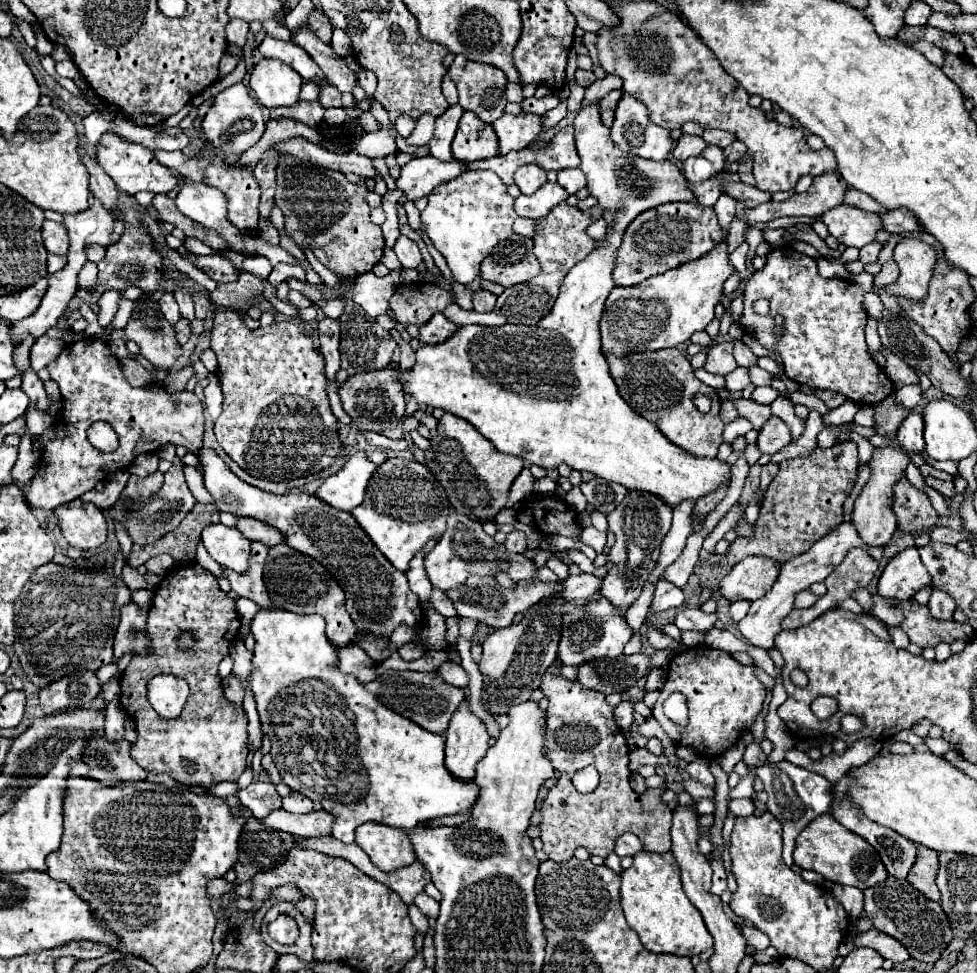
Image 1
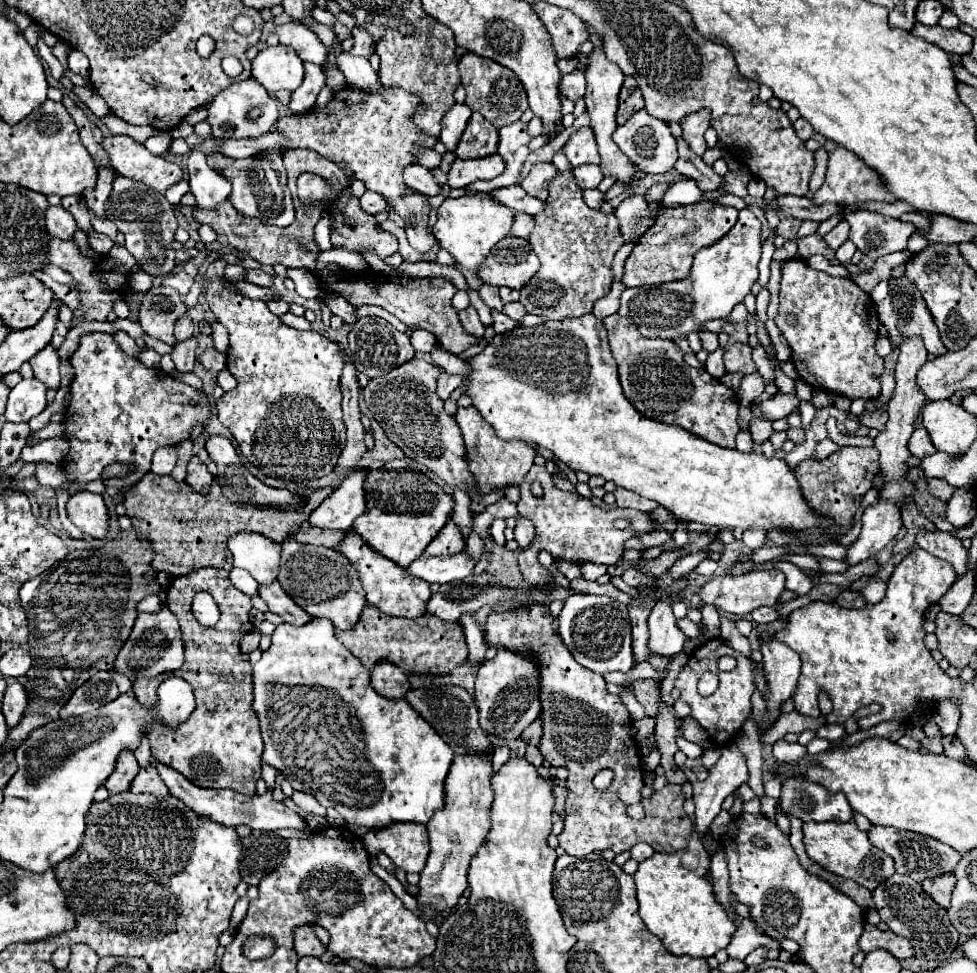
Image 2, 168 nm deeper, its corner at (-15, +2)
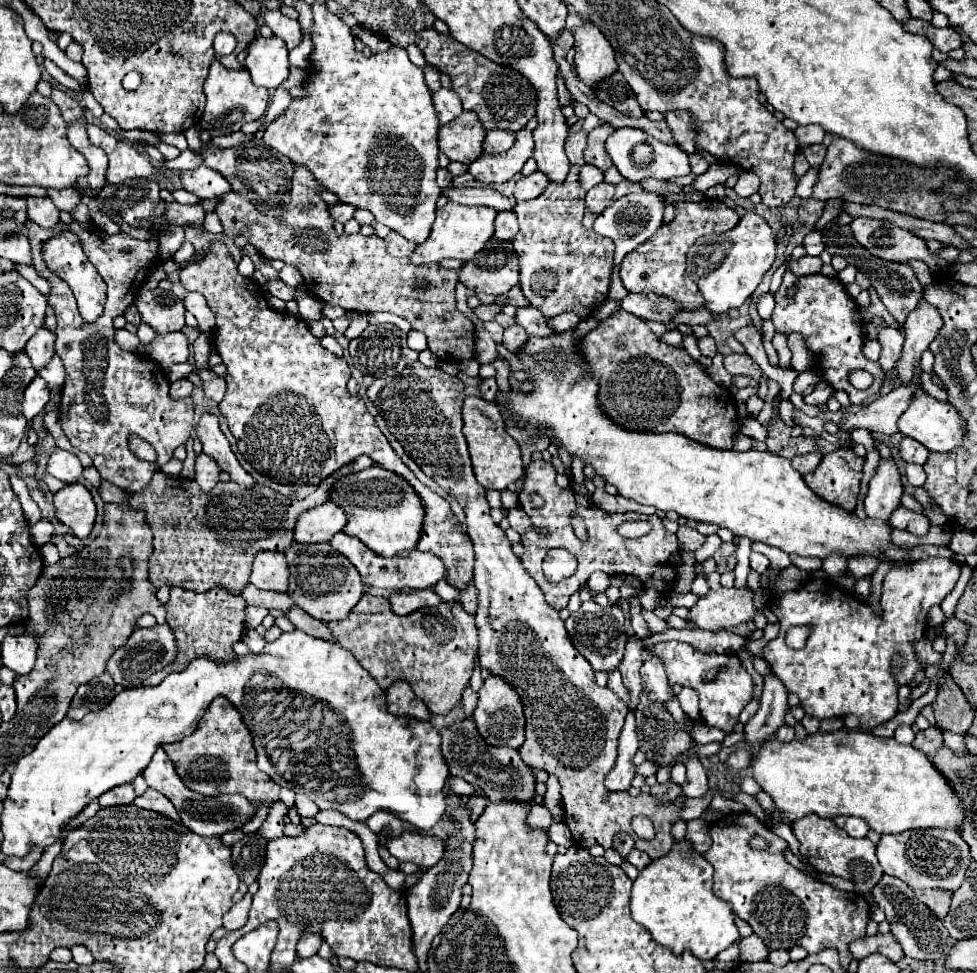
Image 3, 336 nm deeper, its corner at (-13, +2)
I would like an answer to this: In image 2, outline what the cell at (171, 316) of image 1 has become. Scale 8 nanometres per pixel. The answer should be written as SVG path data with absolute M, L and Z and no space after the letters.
M183 315L175 325L175 343L181 343L193 335L195 335L195 325L187 315Z

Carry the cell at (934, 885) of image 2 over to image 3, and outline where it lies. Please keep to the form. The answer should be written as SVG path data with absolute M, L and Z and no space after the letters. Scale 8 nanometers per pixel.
M929 889L929 891L917 891L915 893L939 919L943 919L949 911L949 903L951 903L951 891L945 889Z

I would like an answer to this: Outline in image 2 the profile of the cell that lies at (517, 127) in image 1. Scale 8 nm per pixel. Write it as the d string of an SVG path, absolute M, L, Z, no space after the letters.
M515 121L507 127L501 127L499 131L499 147L497 153L505 159L507 167L503 171L503 175L491 179L491 181L475 181L471 185L467 185L465 189L451 189L449 197L461 197L469 191L491 191L497 187L507 187L507 185L515 185L519 181L519 171L521 165L525 163L527 155L529 155L529 135L527 135L527 125L523 121Z

